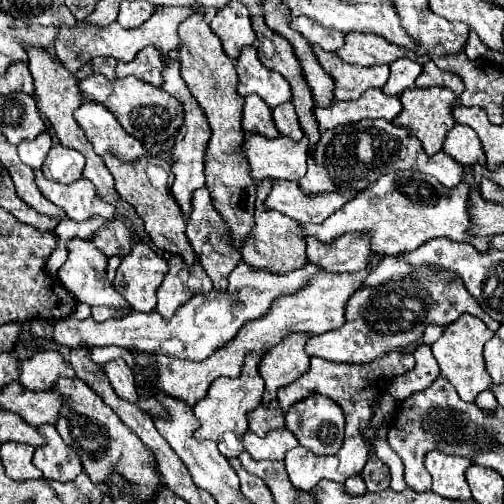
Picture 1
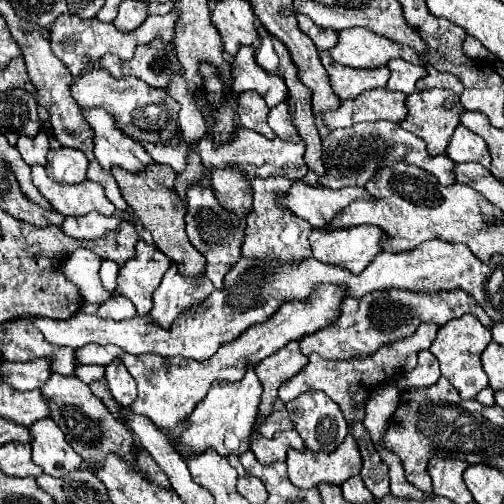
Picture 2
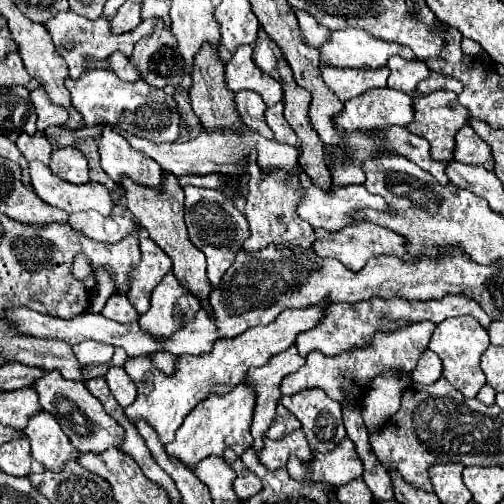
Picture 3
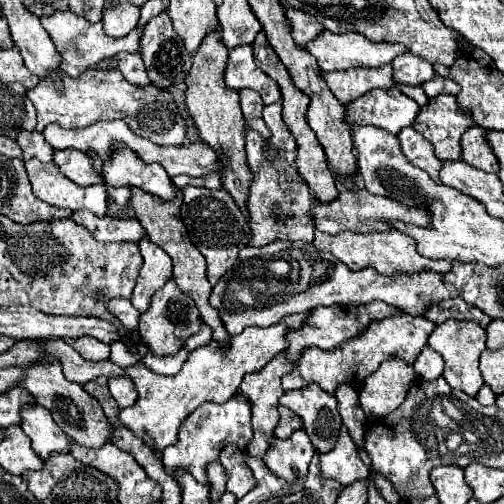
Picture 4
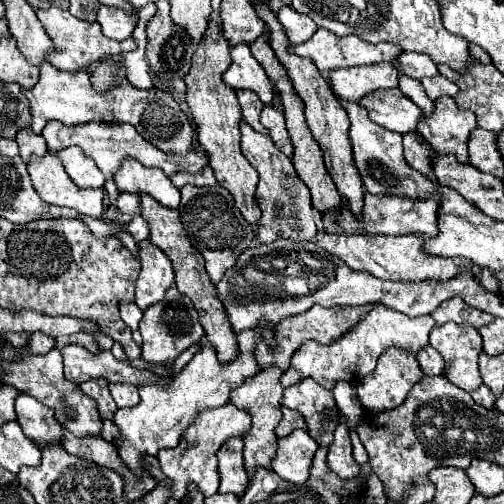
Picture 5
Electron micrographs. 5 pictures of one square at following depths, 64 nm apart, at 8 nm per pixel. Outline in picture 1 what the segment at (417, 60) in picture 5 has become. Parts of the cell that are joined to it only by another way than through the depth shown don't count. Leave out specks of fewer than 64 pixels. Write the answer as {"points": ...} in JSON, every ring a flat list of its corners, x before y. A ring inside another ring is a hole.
{"points":[[400,58,390,66,390,78,382,92,388,96,400,94,404,88,414,88,414,80,420,76,422,66,410,58]]}

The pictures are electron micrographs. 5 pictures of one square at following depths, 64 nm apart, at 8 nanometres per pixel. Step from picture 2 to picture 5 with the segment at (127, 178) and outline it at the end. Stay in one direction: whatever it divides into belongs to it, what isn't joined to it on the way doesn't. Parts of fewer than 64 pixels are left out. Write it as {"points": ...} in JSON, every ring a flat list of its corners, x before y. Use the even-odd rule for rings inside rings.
{"points":[[140,196,140,214,142,218,148,222,150,228,150,242,156,244,174,264,174,284,176,288,186,294,194,308,200,314,200,324,204,326,206,338,216,346,216,354,220,358,220,362,230,362,236,358,238,348,236,348,236,334,232,332,230,324,228,324,228,316,224,316,224,308,222,304,218,304,216,300,216,286,208,280,208,274,204,270,204,258,200,256,200,252,196,252,196,248,190,244,188,234,184,232,182,224,180,224,180,216,178,210,174,208,166,208,162,204,158,204,156,200,152,200,152,196]]}

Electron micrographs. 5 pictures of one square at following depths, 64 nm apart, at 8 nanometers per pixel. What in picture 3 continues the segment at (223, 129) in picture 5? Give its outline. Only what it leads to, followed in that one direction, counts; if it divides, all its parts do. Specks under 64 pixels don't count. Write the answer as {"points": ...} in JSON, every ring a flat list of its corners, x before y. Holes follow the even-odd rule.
{"points":[[204,46,194,60,194,72,192,72,192,88,190,88,190,102,194,108,194,114,200,118,204,130,212,132,212,130,220,130,220,128,228,128,228,130,238,130,242,126,242,120,236,112,236,104,234,104,234,94,228,90,226,82,224,82,224,64,220,60,220,56,216,52,212,52,210,46]]}

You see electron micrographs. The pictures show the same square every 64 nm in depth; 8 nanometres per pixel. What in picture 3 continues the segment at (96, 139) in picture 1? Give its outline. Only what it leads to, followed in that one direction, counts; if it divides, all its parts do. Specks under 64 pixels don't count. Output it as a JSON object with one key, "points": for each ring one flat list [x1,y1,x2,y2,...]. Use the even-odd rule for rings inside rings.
{"points":[[100,124,102,134,96,140,100,166,114,180,120,182,120,176,128,176,144,186,160,186,162,184,162,168,146,154,134,150,130,142,118,134,110,124]]}

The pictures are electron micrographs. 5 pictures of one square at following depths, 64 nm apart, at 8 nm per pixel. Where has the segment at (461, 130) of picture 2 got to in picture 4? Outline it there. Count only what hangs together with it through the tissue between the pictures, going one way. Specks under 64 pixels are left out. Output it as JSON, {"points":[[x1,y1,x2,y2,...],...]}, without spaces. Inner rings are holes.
{"points":[[478,126,468,128,460,142,462,142,460,158,466,164,470,164,474,168,480,168,484,172,494,172,494,174,500,170,498,168,498,160,496,160,492,148,484,140,484,130,482,128,478,128]]}

